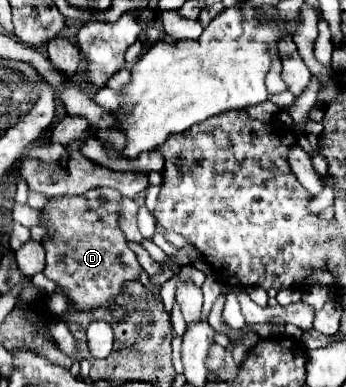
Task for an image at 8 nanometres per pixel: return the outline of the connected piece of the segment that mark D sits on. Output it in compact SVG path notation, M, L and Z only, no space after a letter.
M103 187L103 189L91 189L81 197L55 197L43 209L43 217L47 221L45 227L53 233L53 241L45 243L47 267L43 273L61 287L61 291L77 305L77 309L91 309L105 305L123 291L125 281L133 281L139 277L141 265L137 263L135 253L129 249L125 235L117 227L119 207L121 207L121 193Z

